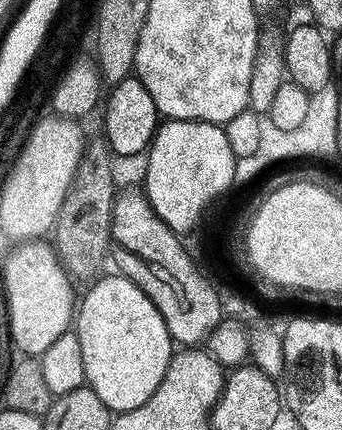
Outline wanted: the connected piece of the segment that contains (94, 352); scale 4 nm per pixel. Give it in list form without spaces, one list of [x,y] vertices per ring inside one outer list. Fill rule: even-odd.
[[[111,272],[108,278],[107,276],[108,274],[91,282],[89,286],[91,291],[84,298],[82,295],[77,306],[73,330],[81,340],[81,360],[85,360],[86,385],[90,386],[93,392],[97,392],[97,396],[101,396],[108,410],[122,412],[145,404],[145,400],[153,396],[157,384],[161,384],[165,376],[165,368],[173,353],[173,343],[165,328],[165,320],[161,320],[149,296],[145,296],[145,292],[137,288],[137,284],[133,284],[118,273]]]

